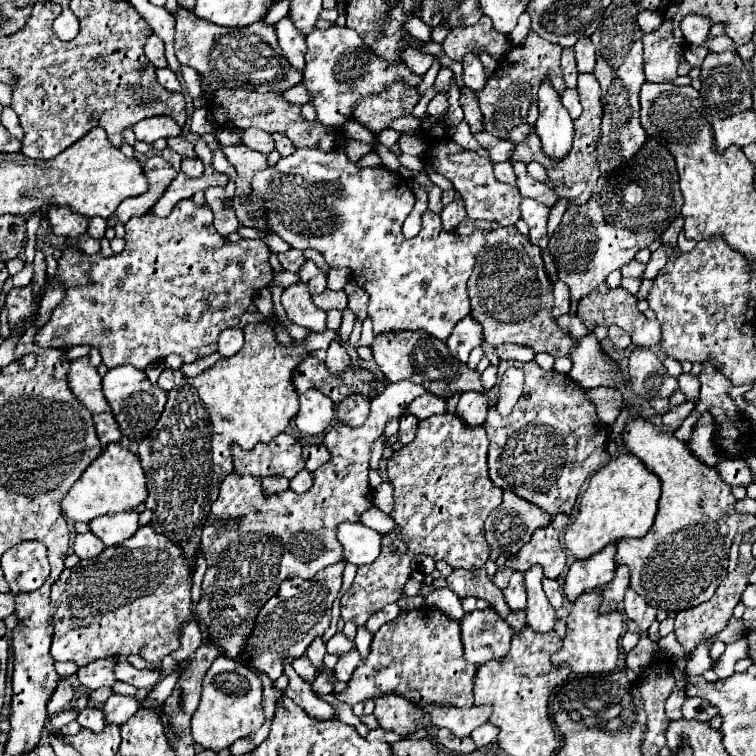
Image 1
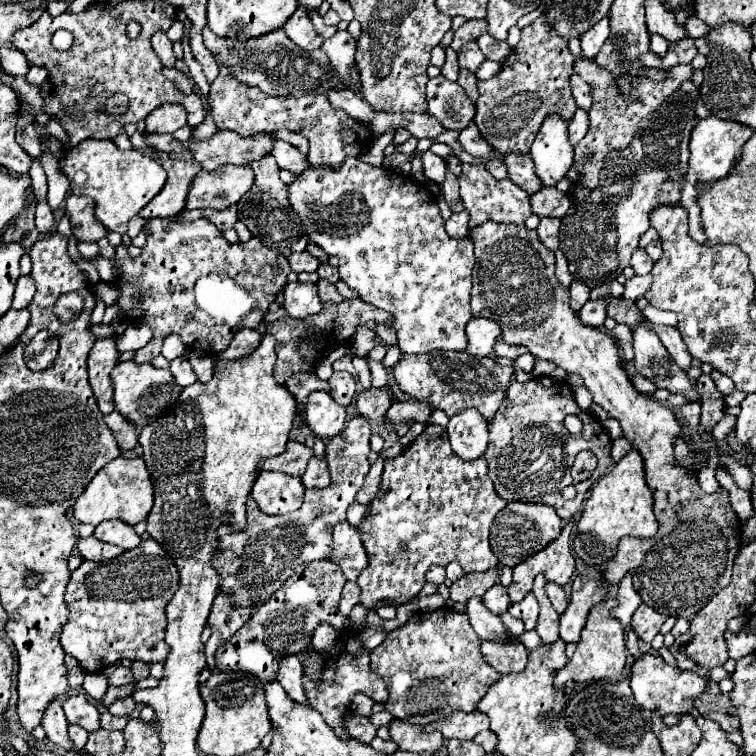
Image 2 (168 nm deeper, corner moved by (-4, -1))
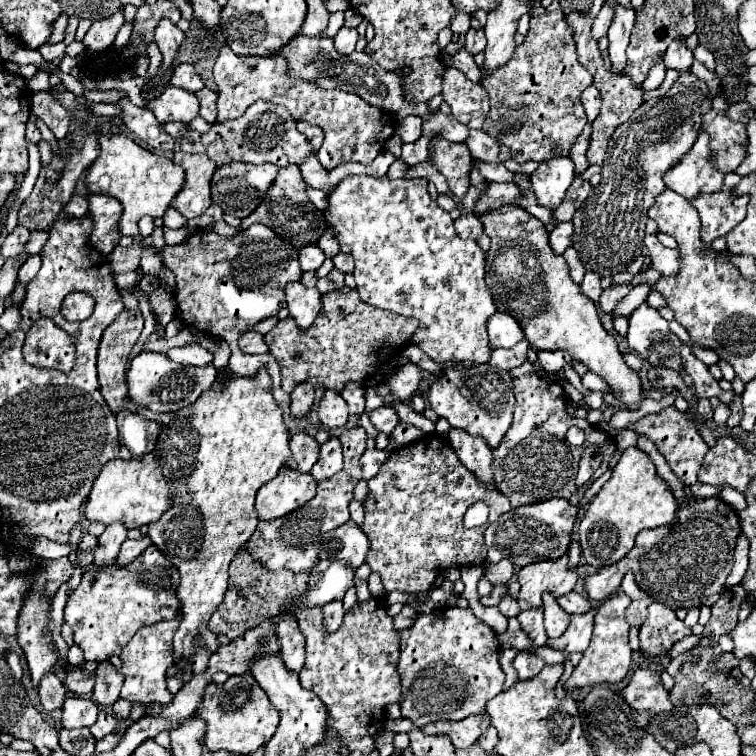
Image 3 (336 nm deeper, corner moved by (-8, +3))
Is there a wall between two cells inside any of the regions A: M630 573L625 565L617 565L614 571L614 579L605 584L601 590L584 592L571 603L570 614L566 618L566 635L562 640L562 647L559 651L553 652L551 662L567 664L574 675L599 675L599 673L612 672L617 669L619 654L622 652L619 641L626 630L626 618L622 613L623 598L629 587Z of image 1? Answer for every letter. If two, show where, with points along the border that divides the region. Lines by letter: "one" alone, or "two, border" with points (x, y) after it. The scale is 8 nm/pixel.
A: two, border (600, 590), (601, 601), (598, 609), (601, 612), (615, 609), (621, 610)

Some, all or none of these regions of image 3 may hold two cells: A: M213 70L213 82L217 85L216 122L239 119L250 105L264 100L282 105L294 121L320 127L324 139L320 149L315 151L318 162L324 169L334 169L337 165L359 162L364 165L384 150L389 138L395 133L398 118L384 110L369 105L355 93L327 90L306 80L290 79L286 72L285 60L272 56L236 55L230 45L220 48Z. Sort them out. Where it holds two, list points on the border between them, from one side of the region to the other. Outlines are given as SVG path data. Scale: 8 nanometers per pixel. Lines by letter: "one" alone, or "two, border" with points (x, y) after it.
A: one

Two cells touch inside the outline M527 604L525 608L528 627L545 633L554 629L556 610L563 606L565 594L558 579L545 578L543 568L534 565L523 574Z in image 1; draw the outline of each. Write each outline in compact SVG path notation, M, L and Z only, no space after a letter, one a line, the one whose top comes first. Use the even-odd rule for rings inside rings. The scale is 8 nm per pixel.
M540 565L531 566L523 574L527 594L526 622L529 628L540 633L549 632L554 629L554 622L557 619L556 610L549 604L543 590L542 580L544 577L543 568Z
M545 578L542 580L542 586L544 593L546 594L549 604L552 605L555 610L558 610L564 603L565 594L563 594L563 587L559 583L558 579Z

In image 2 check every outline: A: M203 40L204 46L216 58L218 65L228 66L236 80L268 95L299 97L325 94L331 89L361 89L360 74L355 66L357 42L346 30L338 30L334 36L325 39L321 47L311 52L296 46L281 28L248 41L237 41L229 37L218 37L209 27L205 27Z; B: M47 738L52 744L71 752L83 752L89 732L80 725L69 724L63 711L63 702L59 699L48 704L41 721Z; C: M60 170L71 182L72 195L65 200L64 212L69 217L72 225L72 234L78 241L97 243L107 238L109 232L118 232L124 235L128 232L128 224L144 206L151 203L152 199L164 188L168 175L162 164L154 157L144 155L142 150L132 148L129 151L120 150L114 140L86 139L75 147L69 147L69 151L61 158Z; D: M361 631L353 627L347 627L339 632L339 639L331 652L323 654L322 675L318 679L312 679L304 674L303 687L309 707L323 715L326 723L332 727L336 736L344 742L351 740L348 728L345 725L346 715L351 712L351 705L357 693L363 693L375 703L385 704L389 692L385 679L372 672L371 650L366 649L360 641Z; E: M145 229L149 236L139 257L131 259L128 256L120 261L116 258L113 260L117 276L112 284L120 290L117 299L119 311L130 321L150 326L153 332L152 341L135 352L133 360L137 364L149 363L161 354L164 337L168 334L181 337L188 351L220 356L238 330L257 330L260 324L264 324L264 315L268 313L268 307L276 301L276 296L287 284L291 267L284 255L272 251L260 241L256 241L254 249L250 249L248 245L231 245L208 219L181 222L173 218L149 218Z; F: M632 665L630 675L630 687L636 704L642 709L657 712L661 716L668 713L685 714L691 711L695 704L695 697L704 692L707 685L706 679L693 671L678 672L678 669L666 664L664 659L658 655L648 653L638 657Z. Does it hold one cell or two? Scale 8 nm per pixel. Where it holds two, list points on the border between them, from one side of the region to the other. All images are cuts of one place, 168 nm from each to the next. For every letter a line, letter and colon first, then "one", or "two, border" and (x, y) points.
A: two, border (319, 47), (343, 83), (347, 82), (350, 68), (354, 66)
B: two, border (68, 723), (66, 730), (73, 749)
C: two, border (73, 194), (83, 194), (91, 198), (94, 204), (95, 217), (108, 232)
D: one
E: one
F: one

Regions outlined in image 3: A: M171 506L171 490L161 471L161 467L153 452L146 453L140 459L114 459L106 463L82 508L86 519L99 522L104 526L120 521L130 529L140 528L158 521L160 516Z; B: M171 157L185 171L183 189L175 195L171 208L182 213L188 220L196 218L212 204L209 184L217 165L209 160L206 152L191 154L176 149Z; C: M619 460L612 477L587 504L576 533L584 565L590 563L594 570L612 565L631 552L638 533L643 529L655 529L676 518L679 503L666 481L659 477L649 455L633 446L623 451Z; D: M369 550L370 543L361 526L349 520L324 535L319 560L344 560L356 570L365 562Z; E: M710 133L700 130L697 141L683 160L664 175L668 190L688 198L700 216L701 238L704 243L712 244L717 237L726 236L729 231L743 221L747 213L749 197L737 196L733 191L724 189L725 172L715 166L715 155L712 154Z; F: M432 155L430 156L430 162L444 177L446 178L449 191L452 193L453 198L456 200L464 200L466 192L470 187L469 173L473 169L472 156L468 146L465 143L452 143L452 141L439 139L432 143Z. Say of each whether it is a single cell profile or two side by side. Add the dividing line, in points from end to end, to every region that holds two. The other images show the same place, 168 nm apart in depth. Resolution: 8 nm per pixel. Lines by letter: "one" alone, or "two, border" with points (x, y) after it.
A: one
B: one
C: one
D: one
E: two, border (723, 189), (700, 194), (691, 202)
F: one

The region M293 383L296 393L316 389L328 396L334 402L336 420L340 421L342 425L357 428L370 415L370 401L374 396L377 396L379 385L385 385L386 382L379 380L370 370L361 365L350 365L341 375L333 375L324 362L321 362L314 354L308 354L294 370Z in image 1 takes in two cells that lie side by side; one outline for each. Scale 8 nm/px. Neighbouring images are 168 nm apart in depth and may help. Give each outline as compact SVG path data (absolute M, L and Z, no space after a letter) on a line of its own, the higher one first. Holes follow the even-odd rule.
M308 354L294 370L293 383L296 393L316 389L328 396L335 405L354 395L368 396L372 399L377 396L379 385L385 385L386 382L379 380L361 365L350 365L341 375L333 375L324 362L314 354Z
M354 395L335 404L335 417L342 425L357 428L370 415L370 397Z

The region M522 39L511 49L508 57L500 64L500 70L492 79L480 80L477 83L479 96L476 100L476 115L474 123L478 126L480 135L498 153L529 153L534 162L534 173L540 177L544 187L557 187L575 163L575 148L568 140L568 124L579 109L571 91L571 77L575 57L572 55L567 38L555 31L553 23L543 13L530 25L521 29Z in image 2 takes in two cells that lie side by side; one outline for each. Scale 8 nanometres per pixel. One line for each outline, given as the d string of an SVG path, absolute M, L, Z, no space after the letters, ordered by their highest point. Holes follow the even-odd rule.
M543 13L530 25L521 29L522 39L518 45L511 49L508 57L500 64L500 70L492 79L480 80L477 83L479 96L476 100L476 115L474 123L478 126L480 135L498 153L509 155L510 153L529 153L534 138L544 124L545 117L555 114L569 122L579 109L571 91L571 77L575 74L573 69L575 57L572 55L567 38L555 31L553 23Z
M549 114L530 148L534 173L544 187L557 187L576 161L575 148L568 140L568 124L560 116Z

